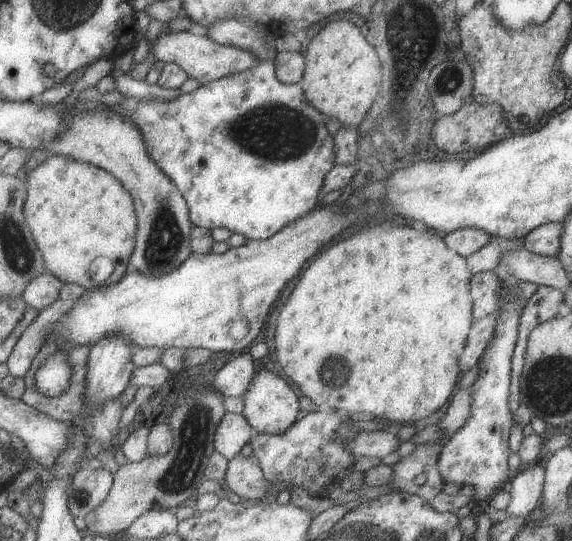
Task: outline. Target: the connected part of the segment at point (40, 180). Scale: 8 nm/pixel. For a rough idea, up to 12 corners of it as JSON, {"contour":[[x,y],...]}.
{"contour":[[52,153],[30,172],[27,225],[47,271],[87,289],[132,268],[129,189]]}

